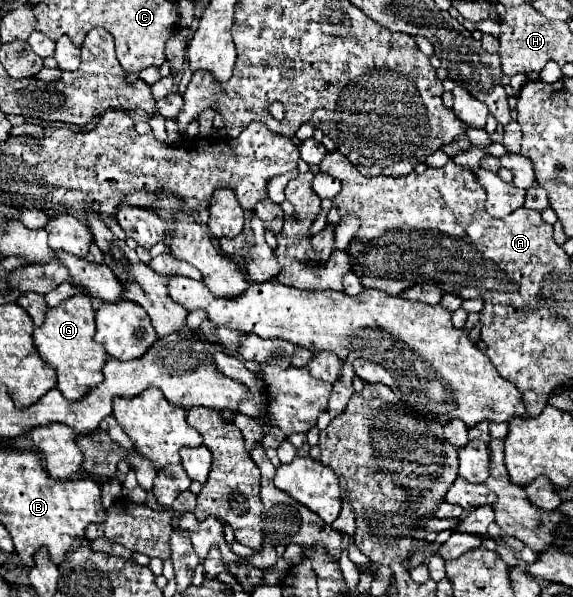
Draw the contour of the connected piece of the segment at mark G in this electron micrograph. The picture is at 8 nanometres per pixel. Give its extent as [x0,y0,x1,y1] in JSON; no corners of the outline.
[34,292,108,400]

